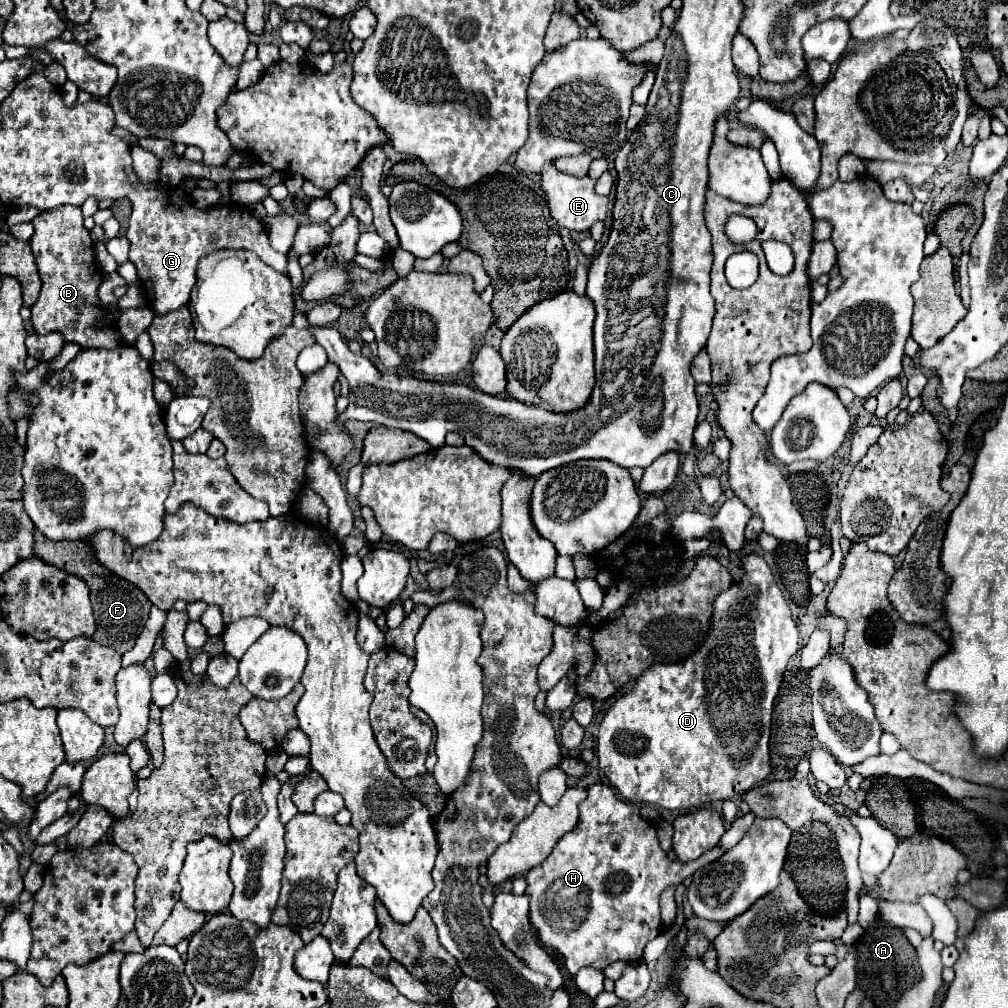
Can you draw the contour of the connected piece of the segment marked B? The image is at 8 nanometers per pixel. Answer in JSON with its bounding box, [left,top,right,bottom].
[29,205,127,349]

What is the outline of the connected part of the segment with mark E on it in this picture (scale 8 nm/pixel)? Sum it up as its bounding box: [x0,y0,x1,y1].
[541,161,613,233]

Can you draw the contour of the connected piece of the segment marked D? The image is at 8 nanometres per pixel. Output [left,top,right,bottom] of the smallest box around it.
[597,555,799,811]

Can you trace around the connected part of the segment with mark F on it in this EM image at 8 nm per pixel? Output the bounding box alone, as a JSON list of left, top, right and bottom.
[33,529,151,653]

